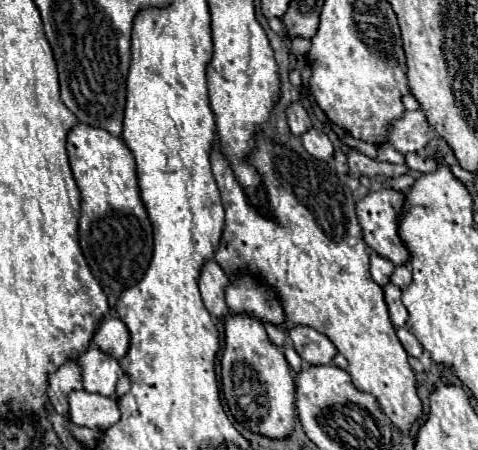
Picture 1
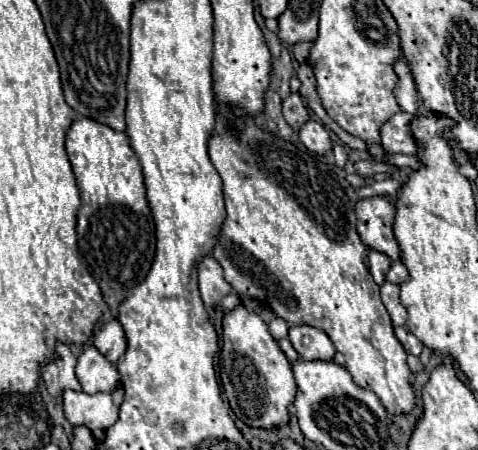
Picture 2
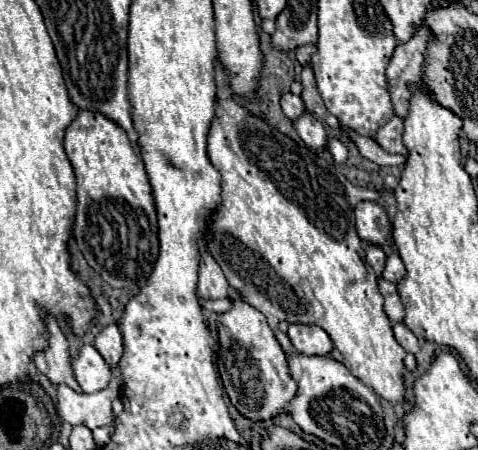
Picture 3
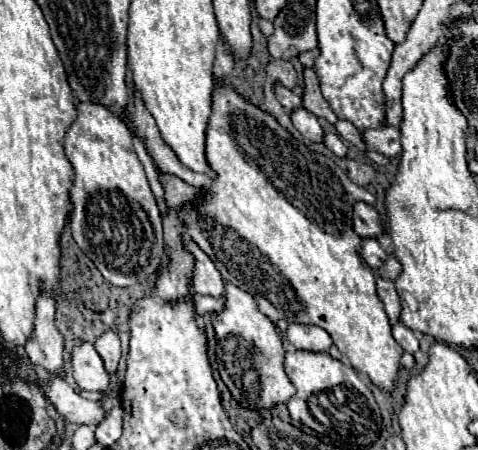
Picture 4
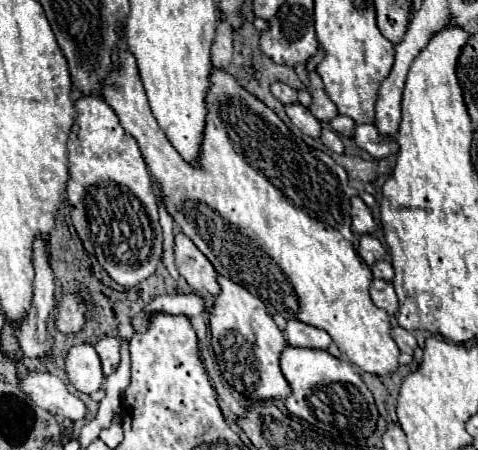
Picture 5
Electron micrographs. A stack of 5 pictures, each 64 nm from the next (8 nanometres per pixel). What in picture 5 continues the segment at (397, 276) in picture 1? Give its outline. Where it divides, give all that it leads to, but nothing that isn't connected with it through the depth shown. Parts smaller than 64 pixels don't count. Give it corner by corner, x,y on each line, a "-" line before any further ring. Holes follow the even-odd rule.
382,260
382,262
376,262
372,266
372,274
374,278
382,278
382,280
392,280
394,278
394,268
388,260

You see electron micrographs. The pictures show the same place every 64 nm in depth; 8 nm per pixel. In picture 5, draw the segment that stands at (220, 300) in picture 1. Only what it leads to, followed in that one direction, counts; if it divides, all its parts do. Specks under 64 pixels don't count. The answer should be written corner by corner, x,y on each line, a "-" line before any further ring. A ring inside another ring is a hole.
182,232
174,236
174,242
176,242
174,256
178,272
186,278
190,288
202,294
206,292
216,296
220,292
220,284
218,284
218,272
214,270
210,260

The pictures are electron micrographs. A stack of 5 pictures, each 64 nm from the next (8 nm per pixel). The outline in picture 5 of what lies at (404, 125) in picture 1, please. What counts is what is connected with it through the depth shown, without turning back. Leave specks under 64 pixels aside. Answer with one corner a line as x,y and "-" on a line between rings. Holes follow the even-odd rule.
360,124
356,126
352,142
360,148
364,148
374,158
386,158
394,152
398,152
398,142
394,136
382,136
374,124

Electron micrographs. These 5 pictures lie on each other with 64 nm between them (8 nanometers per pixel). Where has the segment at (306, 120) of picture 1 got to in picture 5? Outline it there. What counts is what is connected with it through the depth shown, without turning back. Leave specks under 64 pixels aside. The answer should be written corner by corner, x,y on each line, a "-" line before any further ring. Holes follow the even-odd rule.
274,82
274,84
272,84
272,94
274,94
284,106
298,102
296,90
292,90
288,84
282,84
282,82

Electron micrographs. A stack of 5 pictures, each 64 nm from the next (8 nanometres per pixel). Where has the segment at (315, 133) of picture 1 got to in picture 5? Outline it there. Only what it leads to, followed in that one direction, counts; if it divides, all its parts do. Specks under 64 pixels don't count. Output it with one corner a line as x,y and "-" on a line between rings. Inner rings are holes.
290,104
290,106
286,106
286,114
290,116
292,124
294,124
296,128
300,128
304,134
308,134
308,136
312,136
312,138
320,138
322,126
320,126
320,122
312,116
312,112
310,112
308,108
304,108
302,104

